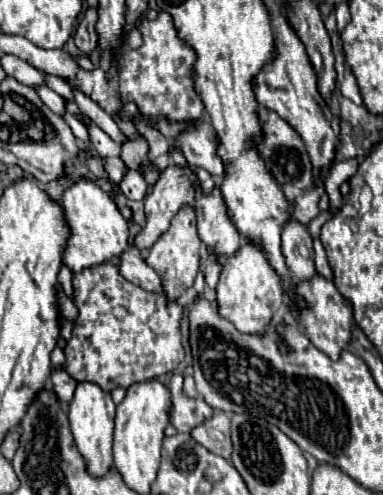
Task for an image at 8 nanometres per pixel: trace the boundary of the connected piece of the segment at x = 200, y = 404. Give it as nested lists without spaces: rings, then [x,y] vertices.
[[[175,373],[169,383],[171,391],[171,407],[169,407],[169,423],[181,431],[189,433],[195,425],[203,423],[213,415],[213,409],[203,401],[203,397],[187,397],[183,393],[183,375]]]

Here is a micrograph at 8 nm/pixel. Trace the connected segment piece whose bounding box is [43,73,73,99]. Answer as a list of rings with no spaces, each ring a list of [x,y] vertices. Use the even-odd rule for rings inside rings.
[[[45,73],[43,77],[45,77],[45,83],[47,83],[55,93],[59,93],[59,95],[65,97],[65,99],[73,99],[71,87],[69,87],[67,81],[63,81],[63,77],[55,77],[55,75],[51,75],[51,73]]]

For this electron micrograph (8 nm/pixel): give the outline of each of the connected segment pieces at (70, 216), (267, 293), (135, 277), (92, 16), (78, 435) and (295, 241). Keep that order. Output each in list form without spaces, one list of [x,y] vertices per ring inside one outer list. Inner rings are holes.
[[[81,179],[69,185],[63,193],[61,205],[73,233],[65,249],[65,265],[73,273],[79,273],[79,269],[93,269],[95,265],[103,265],[109,259],[119,257],[119,253],[129,247],[129,223],[119,213],[115,201],[93,179]]]
[[[245,243],[233,257],[223,261],[221,279],[217,285],[219,315],[229,319],[239,333],[265,333],[273,315],[283,307],[283,303],[285,295],[281,279],[257,245]]]
[[[129,247],[121,255],[119,267],[121,267],[121,275],[127,281],[131,281],[131,283],[135,283],[135,285],[139,285],[139,287],[143,287],[143,289],[147,289],[151,293],[163,293],[161,277],[155,275],[155,269],[151,269],[147,265],[147,261],[145,261],[145,257],[143,257],[143,253],[139,249]]]
[[[89,7],[89,9],[85,11],[83,21],[81,21],[79,27],[77,27],[77,33],[75,33],[75,45],[77,45],[83,53],[87,53],[87,55],[91,55],[91,53],[95,51],[95,47],[97,47],[97,39],[99,39],[97,29],[95,29],[97,19],[99,19],[97,9],[91,9],[91,7]]]
[[[79,383],[75,389],[75,397],[69,405],[69,423],[73,431],[75,445],[87,463],[87,473],[91,477],[105,477],[113,467],[113,419],[115,419],[115,403],[107,391],[93,383]]]
[[[291,219],[283,227],[281,249],[283,249],[287,267],[291,269],[295,281],[309,281],[311,277],[317,275],[311,235],[309,235],[309,231],[299,221]]]

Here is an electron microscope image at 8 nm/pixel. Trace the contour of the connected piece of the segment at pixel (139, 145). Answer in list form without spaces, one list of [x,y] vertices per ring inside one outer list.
[[[137,135],[122,145],[120,157],[128,168],[137,170],[142,163],[146,162],[148,151],[147,141],[141,135]]]

